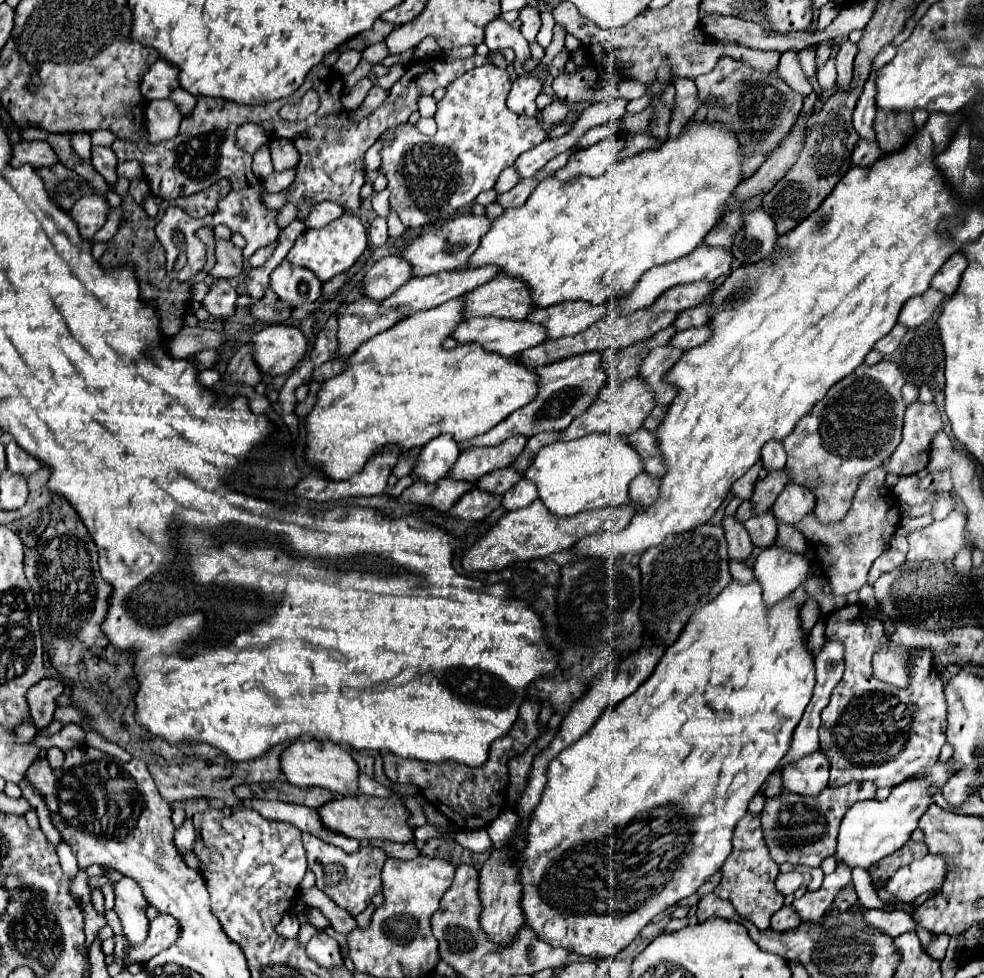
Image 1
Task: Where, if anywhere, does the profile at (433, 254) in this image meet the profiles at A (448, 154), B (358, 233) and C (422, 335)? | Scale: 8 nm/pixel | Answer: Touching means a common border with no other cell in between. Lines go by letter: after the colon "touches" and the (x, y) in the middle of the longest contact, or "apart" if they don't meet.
A: touches (439, 222)
B: apart
C: apart

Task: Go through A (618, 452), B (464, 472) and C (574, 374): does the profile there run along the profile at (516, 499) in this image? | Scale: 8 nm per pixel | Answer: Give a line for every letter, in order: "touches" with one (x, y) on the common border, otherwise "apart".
A: touches (534, 484)
B: apart
C: apart

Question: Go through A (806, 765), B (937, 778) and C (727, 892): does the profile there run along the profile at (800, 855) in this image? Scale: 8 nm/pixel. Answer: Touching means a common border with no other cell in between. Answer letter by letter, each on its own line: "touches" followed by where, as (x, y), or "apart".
A: touches (802, 793)
B: touches (842, 819)
C: touches (765, 843)

